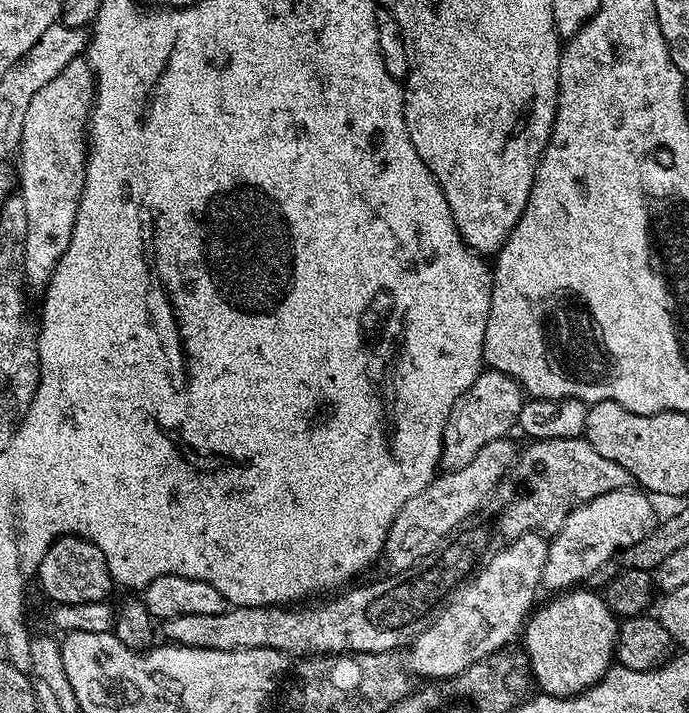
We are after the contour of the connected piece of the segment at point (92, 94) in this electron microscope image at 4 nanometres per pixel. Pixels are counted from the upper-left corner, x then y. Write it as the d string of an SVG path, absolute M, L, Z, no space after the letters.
M87 59L70 61L58 78L50 78L26 109L26 122L22 122L22 138L18 149L18 194L26 206L26 242L24 243L24 278L29 289L43 290L58 266L66 246L70 246L70 234L74 234L74 222L78 214L78 202L82 198L86 166L88 165L88 122L92 115L92 102L96 99L96 76Z

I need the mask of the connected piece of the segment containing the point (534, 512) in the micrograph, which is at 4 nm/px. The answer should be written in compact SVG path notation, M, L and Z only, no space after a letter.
M586 438L533 440L527 446L500 481L494 496L496 517L492 528L501 536L501 541L517 540L527 532L555 534L579 505L589 504L602 494L617 492L633 483L626 469L618 466L618 462L610 462L610 458L602 458Z

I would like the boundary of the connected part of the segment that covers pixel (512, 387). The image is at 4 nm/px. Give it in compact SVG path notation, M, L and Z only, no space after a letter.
M481 371L474 386L470 386L470 390L466 390L466 394L462 394L458 402L454 402L454 410L450 410L440 451L440 468L444 472L458 470L466 466L466 462L470 462L470 458L474 458L474 454L478 454L482 446L507 437L508 431L520 419L525 399L524 389L512 376L507 376L505 372Z

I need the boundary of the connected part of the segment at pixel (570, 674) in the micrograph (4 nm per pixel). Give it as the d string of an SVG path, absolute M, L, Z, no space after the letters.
M561 591L549 604L541 603L522 629L531 679L545 696L576 696L599 684L614 664L617 617L603 595L576 591Z

